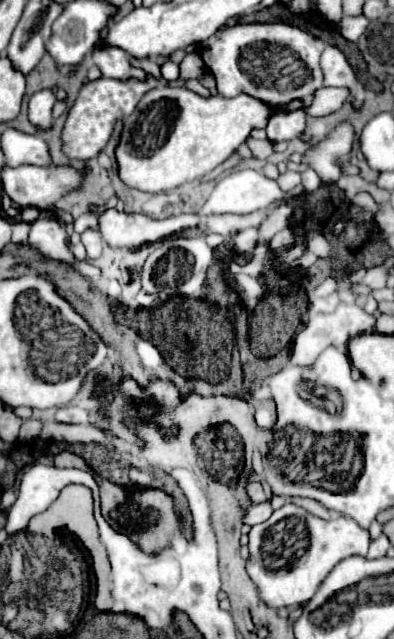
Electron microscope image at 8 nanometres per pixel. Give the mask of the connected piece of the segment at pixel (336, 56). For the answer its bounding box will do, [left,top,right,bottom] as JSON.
[321,45,363,111]

